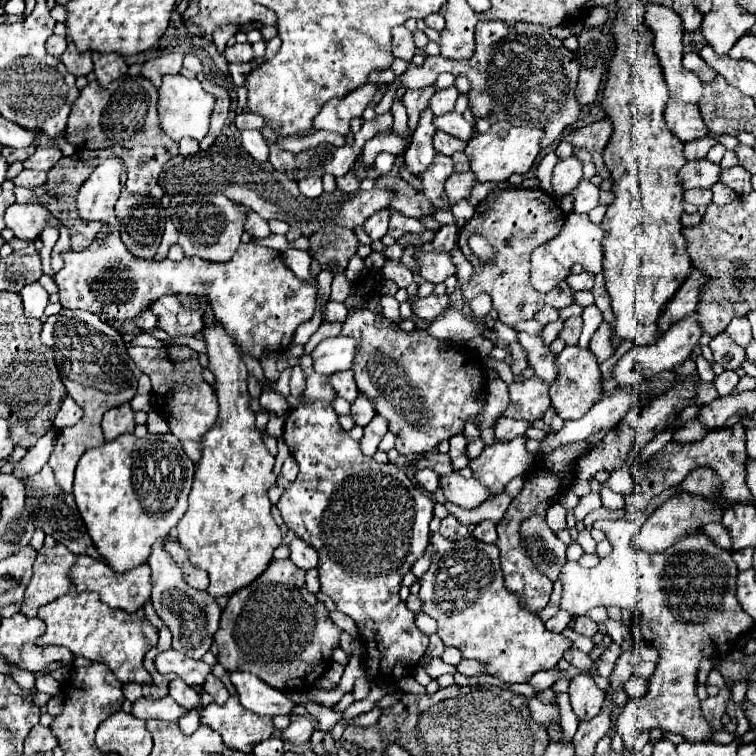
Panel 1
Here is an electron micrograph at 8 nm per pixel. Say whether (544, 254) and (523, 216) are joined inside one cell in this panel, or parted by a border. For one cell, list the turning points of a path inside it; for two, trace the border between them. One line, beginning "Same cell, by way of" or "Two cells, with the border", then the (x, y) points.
Two cells, with the border (563, 281), (551, 292), (541, 293), (537, 291), (531, 285), (531, 253), (539, 245), (559, 235), (563, 225), (566, 223), (567, 215)

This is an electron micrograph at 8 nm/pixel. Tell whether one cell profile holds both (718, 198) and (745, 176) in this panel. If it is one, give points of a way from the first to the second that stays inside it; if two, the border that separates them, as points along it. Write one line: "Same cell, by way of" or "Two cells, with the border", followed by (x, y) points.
Two cells, with the border (719, 182), (727, 185), (727, 187), (730, 187), (731, 189), (733, 189), (733, 191), (736, 191), (739, 195)

